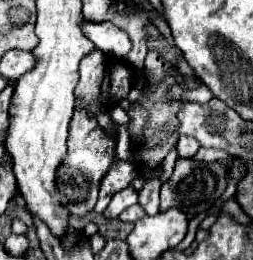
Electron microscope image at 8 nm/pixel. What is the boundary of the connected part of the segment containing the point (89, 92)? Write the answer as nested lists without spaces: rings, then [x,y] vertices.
[[[93,49],[89,55],[85,55],[81,59],[75,97],[83,105],[87,115],[91,115],[99,123],[99,127],[103,127],[103,131],[117,135],[117,123],[107,113],[107,107],[99,101],[101,81],[105,77],[103,75],[105,65],[107,65],[107,55],[103,51],[97,51],[97,49]]]

